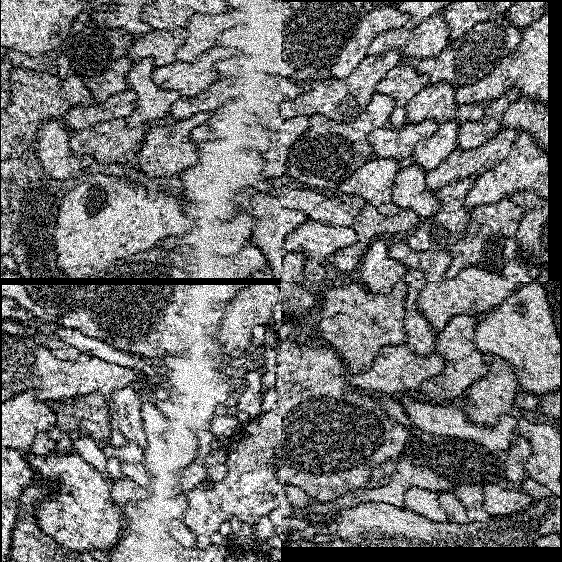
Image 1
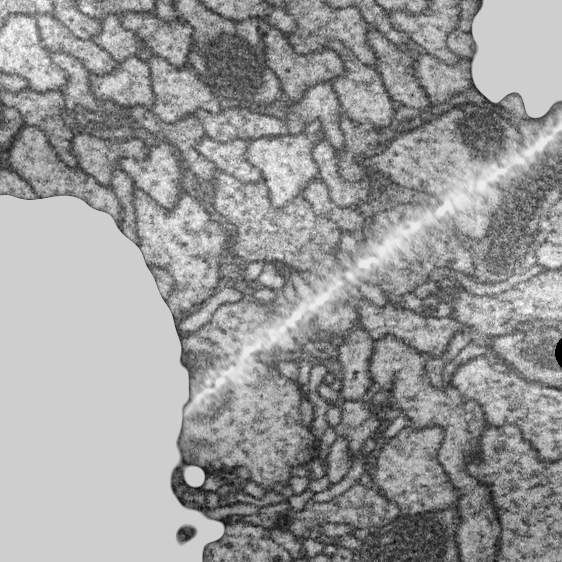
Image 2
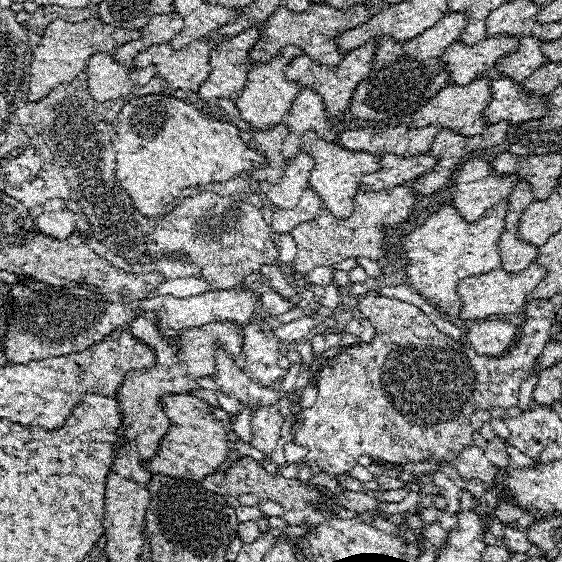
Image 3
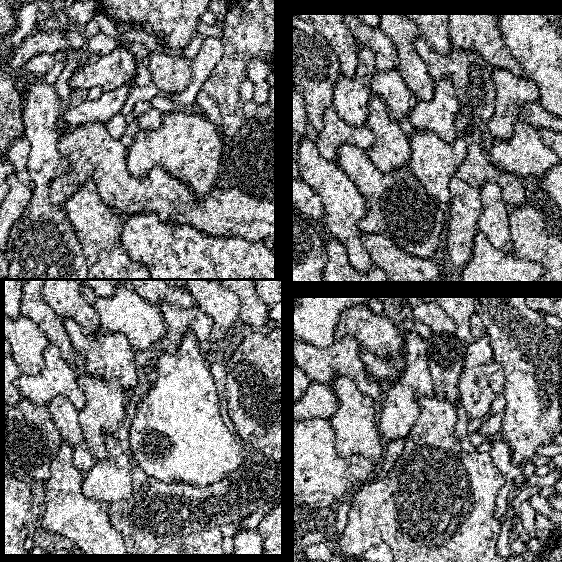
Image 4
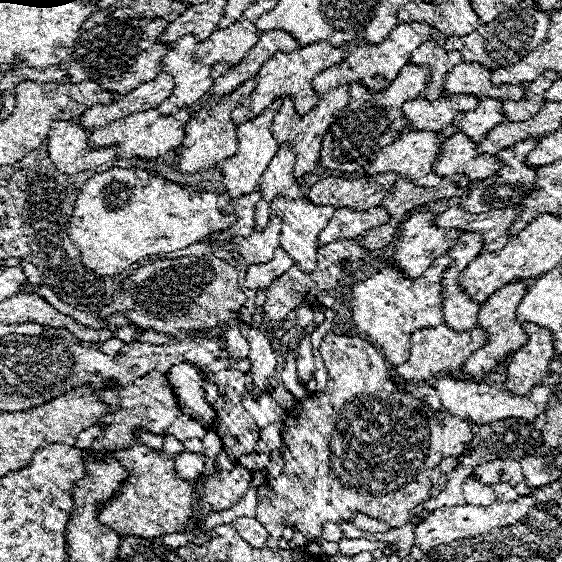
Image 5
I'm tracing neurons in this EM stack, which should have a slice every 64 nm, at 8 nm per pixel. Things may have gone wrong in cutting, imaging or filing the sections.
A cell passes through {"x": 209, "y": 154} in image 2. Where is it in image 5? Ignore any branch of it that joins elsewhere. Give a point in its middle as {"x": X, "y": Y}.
{"x": 345, "y": 225}

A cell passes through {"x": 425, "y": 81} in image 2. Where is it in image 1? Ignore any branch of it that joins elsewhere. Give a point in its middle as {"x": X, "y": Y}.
{"x": 114, "y": 143}

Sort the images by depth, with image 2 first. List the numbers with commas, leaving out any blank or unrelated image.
2, 3, 4, 5, 1

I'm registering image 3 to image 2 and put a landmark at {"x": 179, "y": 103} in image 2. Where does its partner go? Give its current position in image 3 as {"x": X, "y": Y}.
{"x": 462, "y": 115}

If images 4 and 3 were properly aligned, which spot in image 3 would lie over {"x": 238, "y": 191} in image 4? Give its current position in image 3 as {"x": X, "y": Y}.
{"x": 150, "y": 498}

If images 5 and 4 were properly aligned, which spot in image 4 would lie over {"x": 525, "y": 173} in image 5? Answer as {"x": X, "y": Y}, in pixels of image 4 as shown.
{"x": 461, "y": 66}

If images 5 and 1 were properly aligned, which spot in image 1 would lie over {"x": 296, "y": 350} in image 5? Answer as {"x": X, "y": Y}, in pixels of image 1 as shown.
{"x": 254, "y": 374}

